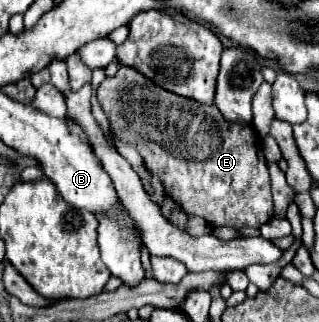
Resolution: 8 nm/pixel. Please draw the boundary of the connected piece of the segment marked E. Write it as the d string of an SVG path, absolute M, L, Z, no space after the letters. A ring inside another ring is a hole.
M120 67L116 77L104 79L98 87L98 101L116 129L116 135L138 149L144 165L150 173L156 173L164 181L164 187L176 203L190 215L202 217L212 227L260 227L272 217L272 193L268 165L260 149L260 139L250 125L232 125L224 121L214 105L200 105L198 101L172 95L166 89L150 83L136 69Z

